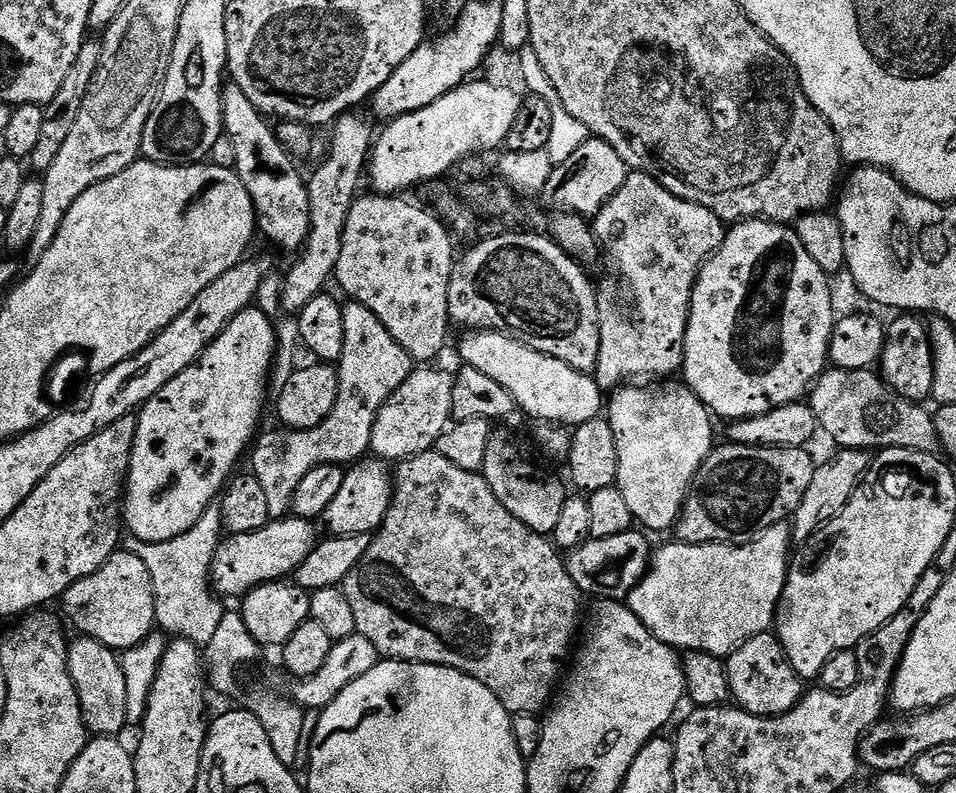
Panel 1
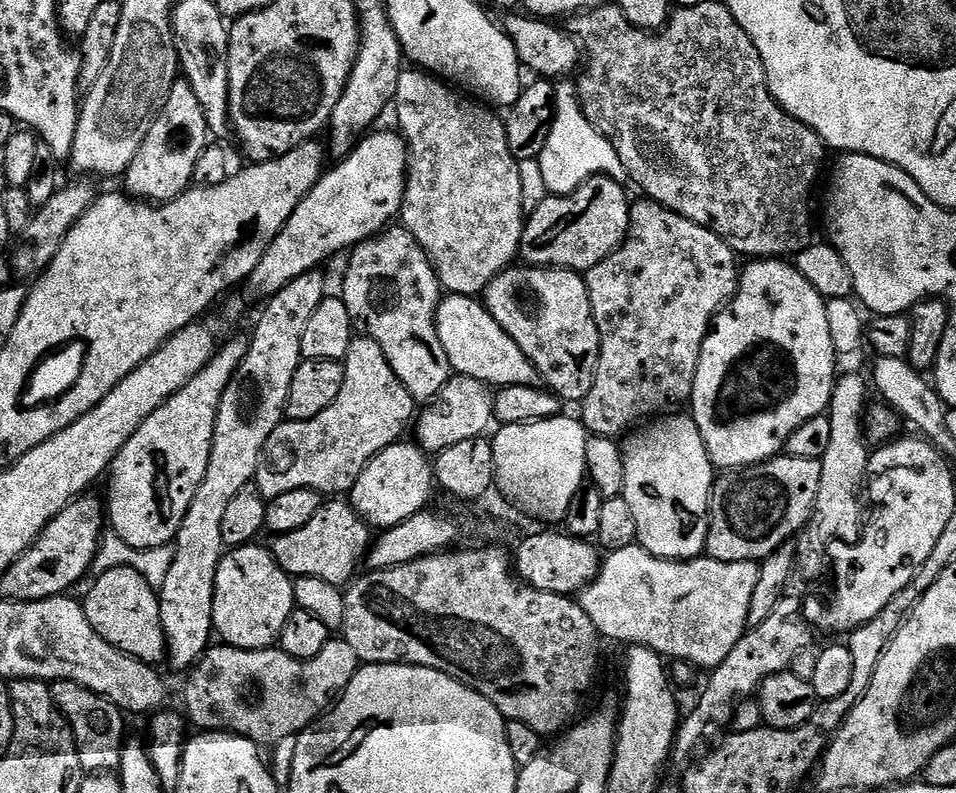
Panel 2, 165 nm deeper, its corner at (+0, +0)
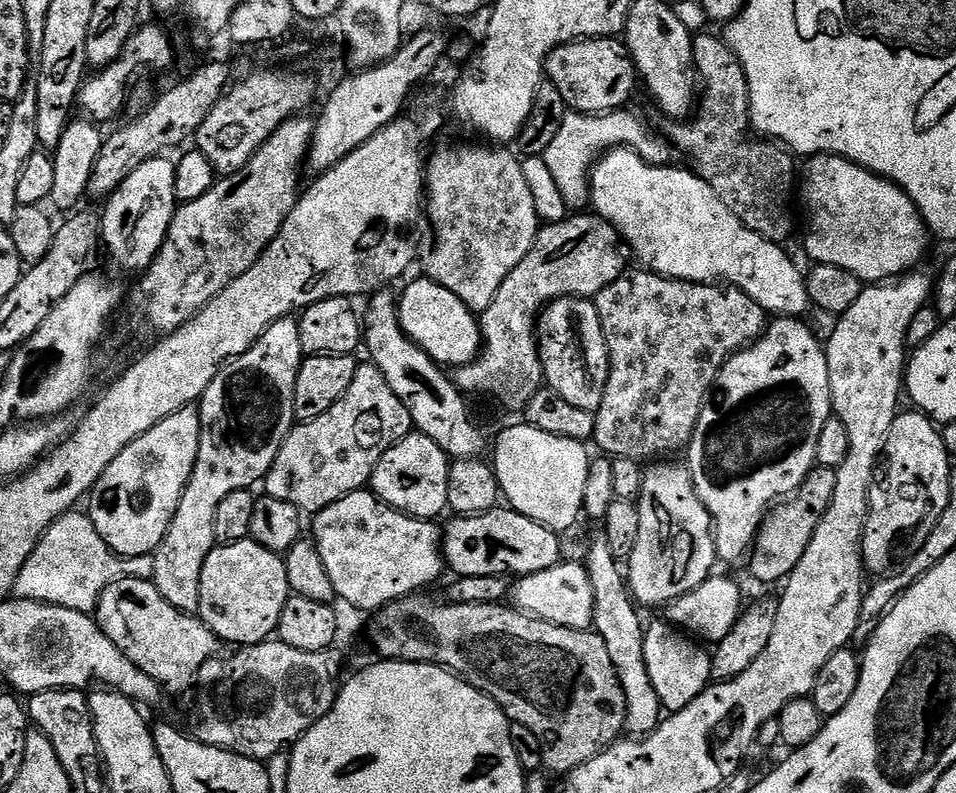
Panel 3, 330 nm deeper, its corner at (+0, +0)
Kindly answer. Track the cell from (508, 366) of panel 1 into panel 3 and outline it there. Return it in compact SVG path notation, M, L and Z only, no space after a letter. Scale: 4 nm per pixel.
M431 278L423 279L414 281L404 293L399 293L400 329L441 366L459 366L477 359L482 351L477 313L468 308L458 294L446 290L446 286Z

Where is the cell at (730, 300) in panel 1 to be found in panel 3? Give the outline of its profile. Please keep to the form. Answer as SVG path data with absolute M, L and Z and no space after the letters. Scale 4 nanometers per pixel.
M776 318L769 323L764 330L764 335L759 340L736 352L724 363L724 368L717 374L715 382L714 402L704 405L702 414L698 418L698 426L692 435L692 442L686 449L686 467L692 474L692 481L696 487L698 498L706 506L706 510L712 515L712 526L716 537L716 555L721 561L743 561L749 555L750 549L756 543L756 531L768 515L770 509L777 502L795 494L808 477L812 469L817 467L816 455L818 454L818 434L822 434L822 426L834 414L832 411L832 395L830 394L830 374L826 366L825 345L804 325L800 318Z

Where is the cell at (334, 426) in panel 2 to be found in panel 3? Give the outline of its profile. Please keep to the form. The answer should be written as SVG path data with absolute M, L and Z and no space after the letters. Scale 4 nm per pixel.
M371 362L361 363L354 374L354 382L350 382L350 390L346 390L346 394L342 394L342 398L338 398L338 402L334 402L334 406L330 406L330 410L326 410L326 414L307 422L297 423L293 427L292 433L284 439L282 446L278 450L278 458L274 458L274 466L270 466L267 476L262 481L263 491L274 498L282 498L282 502L290 502L294 506L298 506L301 513L308 514L309 512L309 514L315 514L321 512L326 506L346 498L346 494L361 491L371 481L378 458L382 458L382 454L386 449L397 444L403 436L407 436L409 432L413 431L413 428L414 425L406 406L402 406L398 394L394 394L394 390L390 390L390 382L386 382L382 370L378 370L376 365Z

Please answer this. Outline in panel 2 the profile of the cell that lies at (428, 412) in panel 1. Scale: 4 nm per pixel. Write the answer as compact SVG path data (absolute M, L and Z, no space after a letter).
M453 375L448 380L446 387L440 391L435 402L429 405L417 417L414 429L416 428L416 442L429 454L441 452L454 446L455 443L464 442L469 438L485 435L489 430L489 424L493 423L493 402L495 393L493 387L482 382L480 379L469 376Z

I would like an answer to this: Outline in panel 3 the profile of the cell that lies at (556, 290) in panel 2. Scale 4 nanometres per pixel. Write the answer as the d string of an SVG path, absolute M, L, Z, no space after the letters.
M564 296L552 301L538 317L538 343L547 387L562 394L570 406L596 413L602 406L610 358L595 303L578 296Z

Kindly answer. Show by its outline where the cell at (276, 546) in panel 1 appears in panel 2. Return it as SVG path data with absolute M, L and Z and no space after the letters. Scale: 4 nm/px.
M332 498L321 503L318 514L314 514L314 518L310 518L310 522L306 522L306 526L302 526L302 530L282 532L273 539L276 541L270 544L272 556L289 576L293 578L302 576L306 578L322 578L331 584L344 586L357 575L356 563L359 560L363 561L367 557L370 545L374 540L374 532L370 525L356 513L356 509L352 507L351 503L344 501L343 504L342 501L343 499L340 498Z

